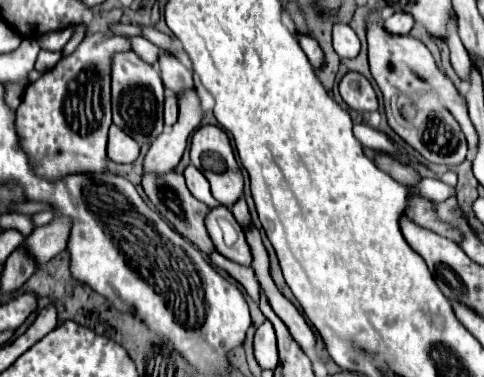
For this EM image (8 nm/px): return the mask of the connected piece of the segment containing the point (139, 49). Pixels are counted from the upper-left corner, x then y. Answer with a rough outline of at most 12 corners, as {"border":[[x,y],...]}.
{"border":[[140,36],[130,38],[132,50],[148,64],[156,64],[158,46]]}

